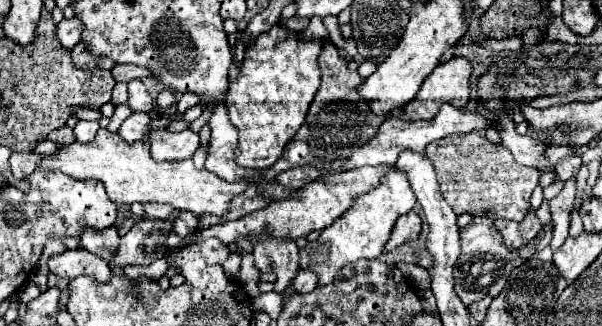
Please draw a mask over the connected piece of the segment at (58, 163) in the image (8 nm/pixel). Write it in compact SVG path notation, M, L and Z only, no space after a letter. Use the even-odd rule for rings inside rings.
M99 129L97 137L91 143L73 143L67 147L57 147L57 151L45 155L37 163L37 167L61 171L65 175L71 175L73 179L97 179L105 185L109 199L119 207L131 205L135 201L157 201L171 203L179 211L191 211L195 215L225 215L229 201L247 189L247 181L227 183L205 169L195 169L191 159L181 163L155 163L151 159L147 143L137 141L129 145L119 133L111 133L107 129Z

